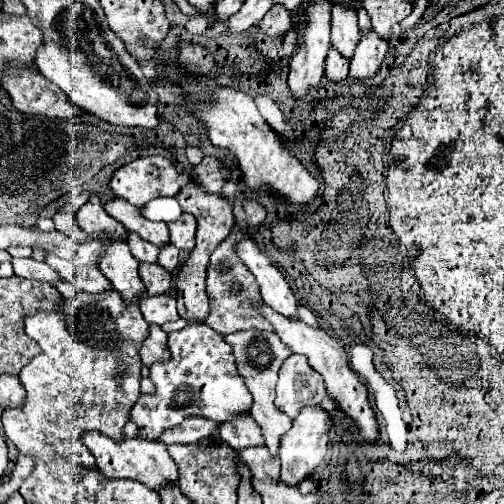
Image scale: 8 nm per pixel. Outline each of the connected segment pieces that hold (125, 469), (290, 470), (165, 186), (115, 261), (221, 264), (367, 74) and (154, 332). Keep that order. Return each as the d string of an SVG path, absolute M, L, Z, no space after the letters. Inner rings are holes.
M85 432L83 434L85 446L91 450L91 454L97 460L99 472L103 472L109 478L123 478L123 480L139 480L147 488L159 492L165 484L175 484L177 482L177 464L171 460L167 446L163 442L151 442L143 438L127 438L123 442L113 442L101 432Z
M305 406L299 416L293 422L293 428L281 438L281 482L289 486L301 484L307 476L315 472L315 468L325 460L327 454L327 444L329 444L329 424L327 424L329 414L321 406Z
M147 156L121 166L113 174L109 186L129 204L143 206L159 196L175 196L179 192L177 176L171 160L163 156Z
M113 240L107 246L99 262L99 270L109 278L127 304L131 304L133 298L145 296L145 284L141 284L139 278L139 262L131 256L125 240Z
M251 198L251 200L243 202L243 210L245 210L245 222L235 222L235 228L231 230L227 240L223 240L219 244L219 248L215 248L215 252L211 254L209 266L207 266L207 296L209 296L211 314L205 318L205 324L211 326L221 336L231 334L231 332L239 332L239 330L249 330L249 328L275 332L273 326L257 310L257 304L263 302L261 294L259 294L259 288L257 288L257 280L245 268L241 258L237 256L237 244L235 244L243 234L251 234L251 232L255 232L257 228L263 226L265 208L255 198ZM235 282L239 284L239 290L233 290Z
M373 30L369 34L361 32L361 42L351 60L349 76L355 78L357 82L373 78L381 70L385 54L387 54L387 40L381 40Z
M149 326L149 338L141 346L141 360L149 368L149 364L155 364L157 360L169 360L169 348L167 348L167 334L159 326Z

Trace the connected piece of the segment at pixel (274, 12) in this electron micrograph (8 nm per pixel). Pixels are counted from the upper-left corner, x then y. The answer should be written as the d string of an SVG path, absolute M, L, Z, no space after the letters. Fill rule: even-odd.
M275 6L275 8L271 8L271 10L263 16L263 20L259 22L259 28L261 28L269 38L281 40L281 38L285 38L285 34L293 28L293 22L291 22L289 12L287 12L283 6Z

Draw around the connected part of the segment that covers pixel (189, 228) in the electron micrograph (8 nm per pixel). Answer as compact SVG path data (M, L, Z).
M181 214L177 222L169 222L171 244L179 250L191 250L195 244L195 218L191 214Z

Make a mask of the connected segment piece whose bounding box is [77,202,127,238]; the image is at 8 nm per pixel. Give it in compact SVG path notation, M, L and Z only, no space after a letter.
M87 202L79 208L77 212L77 220L79 226L87 232L87 234L95 234L95 232L107 232L107 234L117 234L117 236L127 236L127 230L121 222L113 220L105 208L99 202Z

